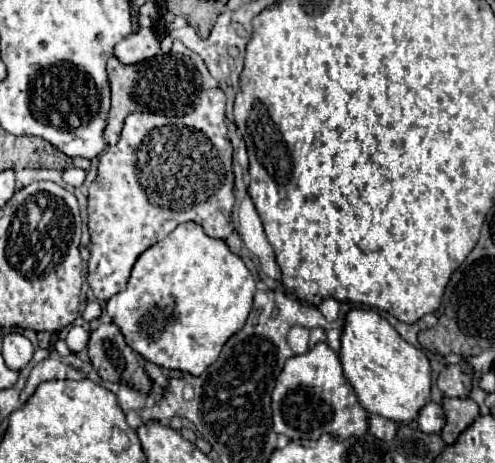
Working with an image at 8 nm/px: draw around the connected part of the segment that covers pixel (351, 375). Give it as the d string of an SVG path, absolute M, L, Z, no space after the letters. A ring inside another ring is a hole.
M351 309L345 315L341 333L341 367L357 393L359 405L367 413L409 423L417 419L419 409L429 401L431 365L425 353L407 343L383 317L373 309Z

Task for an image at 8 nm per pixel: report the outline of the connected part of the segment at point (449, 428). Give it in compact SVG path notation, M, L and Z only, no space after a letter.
M443 397L441 403L443 411L445 411L445 427L441 429L441 437L445 443L453 443L461 431L465 431L475 417L479 415L479 407L473 399L451 399L451 397Z

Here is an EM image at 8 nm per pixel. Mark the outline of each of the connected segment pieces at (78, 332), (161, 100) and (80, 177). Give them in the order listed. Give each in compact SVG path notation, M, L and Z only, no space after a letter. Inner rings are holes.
M71 327L65 343L69 347L71 353L79 353L87 347L87 341L89 341L89 331L85 331L83 327Z
M169 53L143 61L143 65L125 65L115 55L111 55L107 61L107 73L111 81L111 111L105 129L105 141L109 145L115 145L119 141L123 121L127 115L135 111L151 111L161 115L187 115L193 111L201 93L201 73L197 71L189 55Z
M71 167L71 169L65 169L63 171L63 181L73 185L73 187L81 187L83 181L85 181L85 171L83 169L77 169L77 167Z

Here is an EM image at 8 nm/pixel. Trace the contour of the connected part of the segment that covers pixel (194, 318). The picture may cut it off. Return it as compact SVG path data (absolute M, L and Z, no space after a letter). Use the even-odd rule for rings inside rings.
M187 221L139 255L127 289L107 301L107 313L113 323L119 325L127 345L147 361L163 365L165 369L201 375L219 357L225 341L245 325L253 305L253 295L255 281L243 259L231 253L223 239L209 237L201 225Z

